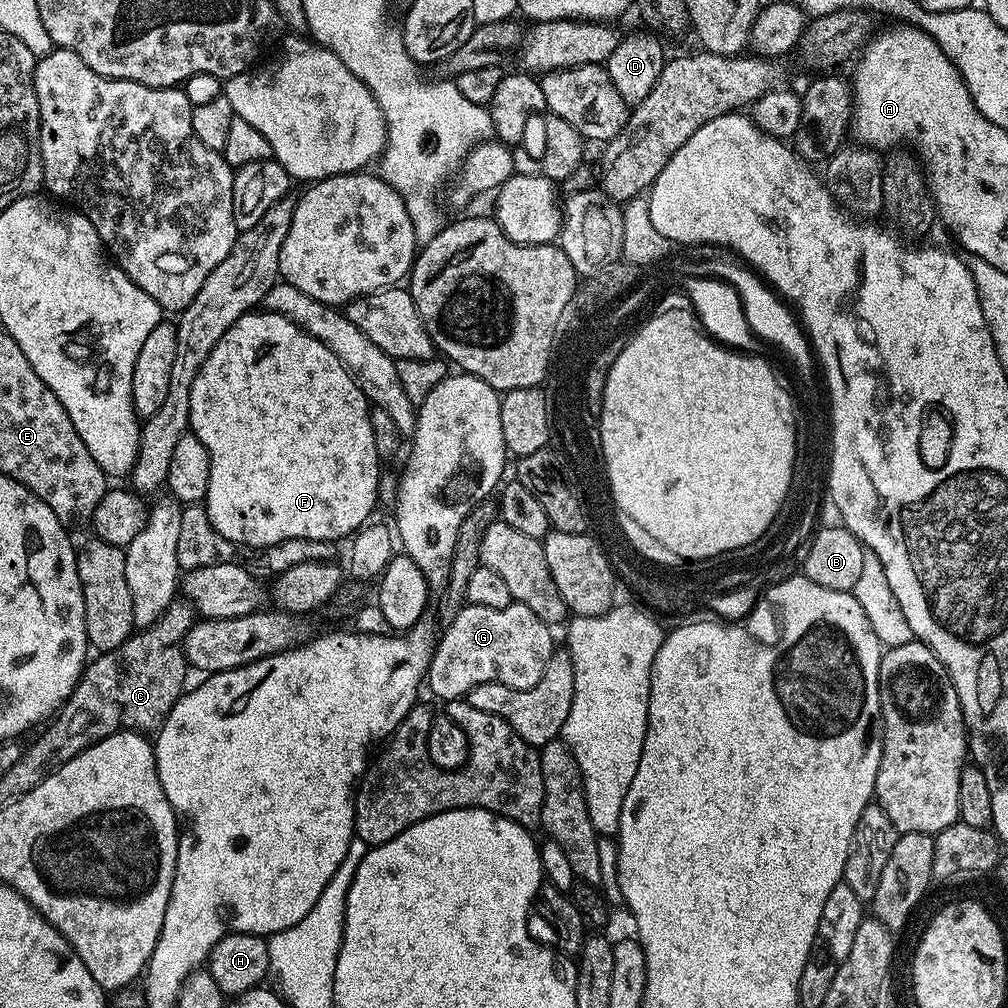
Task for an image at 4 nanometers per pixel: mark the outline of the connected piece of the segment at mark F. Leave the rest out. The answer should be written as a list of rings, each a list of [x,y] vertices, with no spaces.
[[[253,310],[238,318],[238,322],[234,322],[234,326],[230,326],[230,330],[226,330],[226,334],[218,338],[218,346],[210,350],[210,358],[206,358],[202,370],[198,370],[198,378],[194,378],[194,386],[190,390],[188,426],[210,454],[210,486],[206,501],[208,517],[214,530],[218,530],[218,534],[222,534],[222,538],[226,538],[234,546],[245,544],[248,548],[267,550],[290,538],[340,542],[343,536],[351,537],[369,523],[371,516],[368,515],[375,510],[376,495],[380,492],[382,461],[378,450],[374,450],[374,430],[368,399],[362,394],[346,366],[328,347],[282,314]]]

